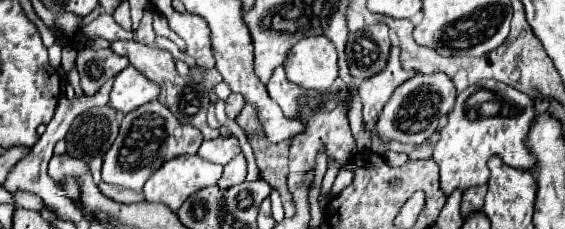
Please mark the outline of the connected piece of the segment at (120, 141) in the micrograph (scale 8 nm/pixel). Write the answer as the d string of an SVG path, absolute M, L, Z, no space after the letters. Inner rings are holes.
M152 100L124 116L118 138L114 140L112 148L104 156L102 180L108 184L130 188L134 192L142 192L142 186L146 184L146 180L166 160L172 160L176 156L196 154L200 144L202 144L202 134L198 132L198 128L180 124L164 104L160 104L158 100Z

